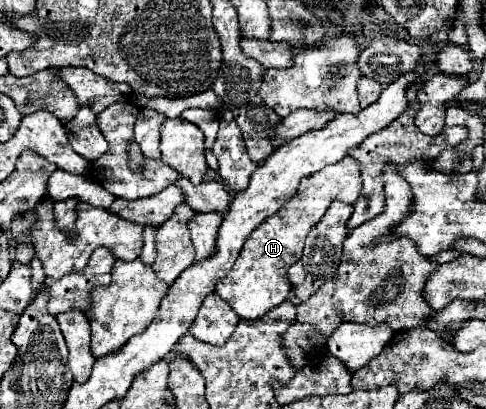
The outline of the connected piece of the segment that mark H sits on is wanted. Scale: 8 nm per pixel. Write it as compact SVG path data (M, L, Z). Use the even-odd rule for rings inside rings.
M343 157L339 163L327 165L323 167L323 171L301 179L295 197L291 197L291 201L287 201L287 205L283 205L279 213L267 217L267 221L263 221L263 225L259 225L259 229L251 233L235 265L231 267L227 277L223 277L217 283L215 289L241 319L259 319L289 297L291 293L291 283L287 279L289 265L301 259L303 243L311 225L315 225L315 221L323 217L331 201L339 199L355 203L361 191L359 169L361 169L359 161L355 161L353 157Z

